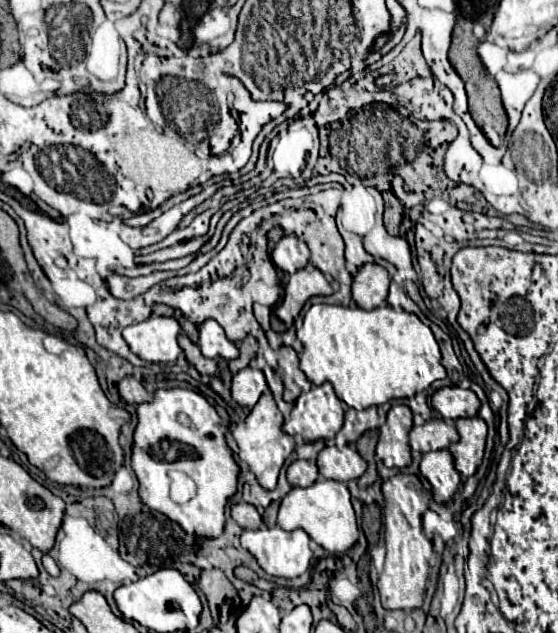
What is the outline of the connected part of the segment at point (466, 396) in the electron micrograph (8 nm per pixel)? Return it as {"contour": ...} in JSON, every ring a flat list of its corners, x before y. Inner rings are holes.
{"contour":[[441,387,429,397,429,405,439,411,445,419,475,417,481,403,471,389,461,387]]}

